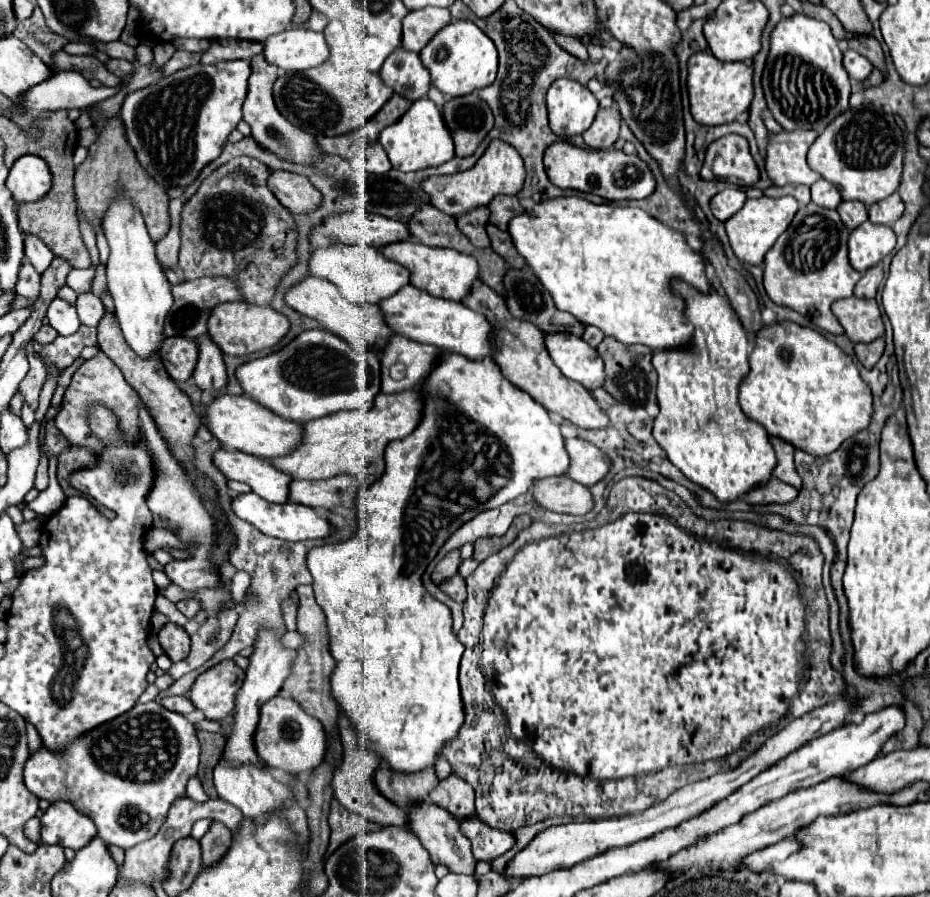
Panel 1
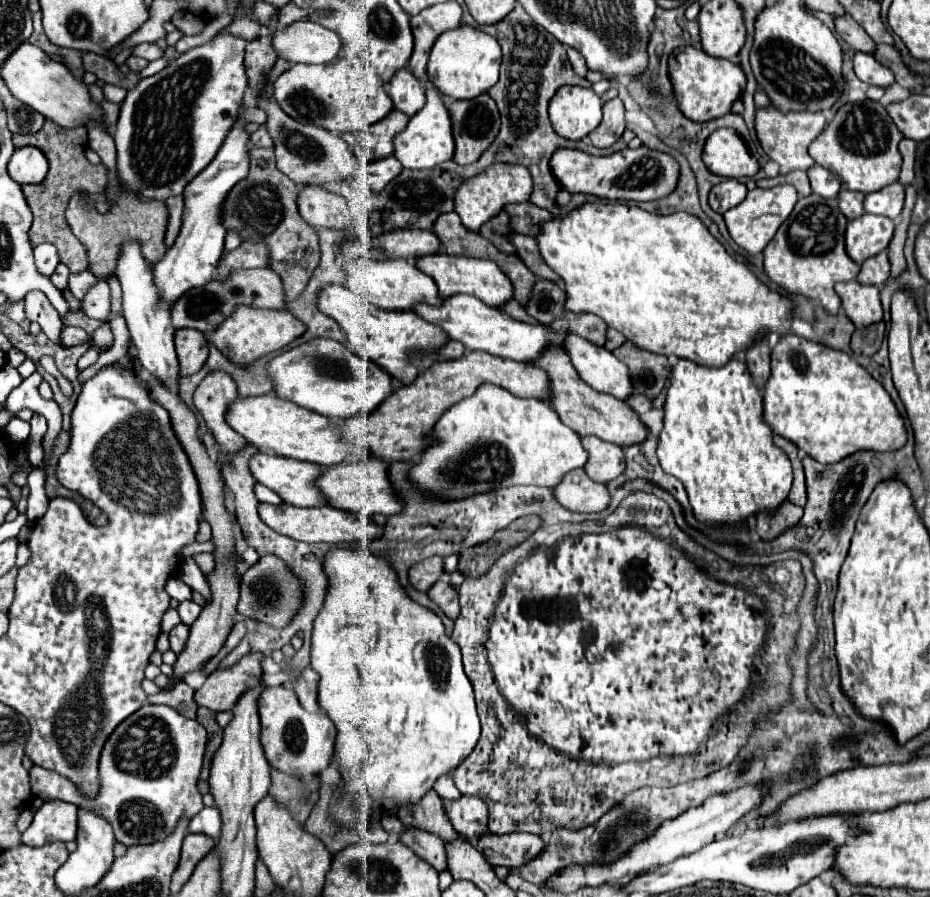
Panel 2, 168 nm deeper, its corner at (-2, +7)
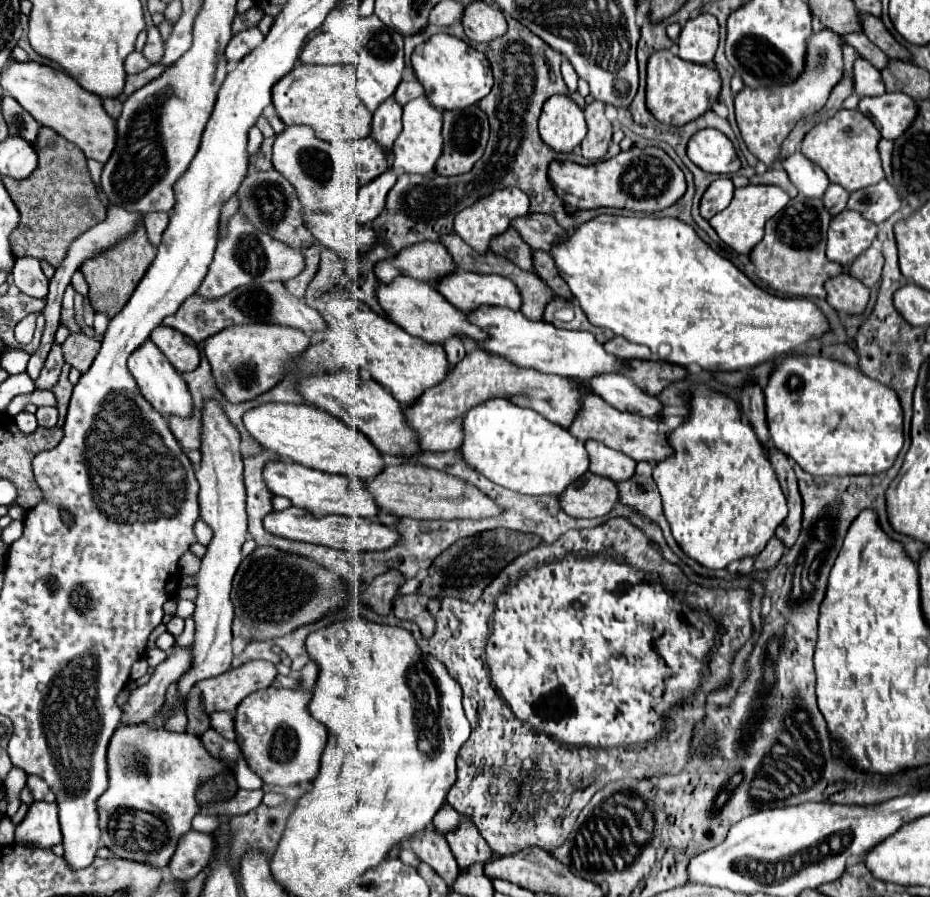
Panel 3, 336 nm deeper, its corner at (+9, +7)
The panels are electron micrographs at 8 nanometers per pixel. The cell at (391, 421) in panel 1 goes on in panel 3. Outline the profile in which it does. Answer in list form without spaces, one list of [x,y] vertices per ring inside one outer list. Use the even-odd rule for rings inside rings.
[[[471,349],[467,353],[467,357],[463,357],[463,361],[459,361],[459,365],[451,365],[447,377],[439,385],[425,389],[421,393],[421,397],[415,399],[413,405],[403,407],[403,413],[405,413],[407,425],[413,427],[413,431],[417,433],[417,443],[419,443],[421,451],[455,451],[455,449],[461,447],[461,441],[463,441],[463,433],[461,433],[463,413],[467,409],[471,409],[473,405],[479,405],[481,401],[487,401],[491,397],[509,397],[515,405],[535,409],[545,419],[549,419],[549,421],[553,421],[553,423],[557,423],[565,429],[571,425],[571,421],[575,417],[575,409],[579,409],[579,391],[577,391],[575,381],[571,381],[567,377],[559,377],[559,375],[545,375],[545,373],[539,373],[537,369],[523,369],[523,367],[511,365],[509,361],[505,361],[499,355],[495,357],[487,351]]]

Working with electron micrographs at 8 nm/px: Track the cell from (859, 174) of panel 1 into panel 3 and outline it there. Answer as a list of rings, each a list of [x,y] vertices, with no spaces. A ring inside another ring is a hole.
[[[839,109],[831,119],[817,123],[805,135],[801,143],[801,153],[817,163],[827,173],[831,183],[837,183],[851,193],[867,185],[875,185],[885,177],[877,151],[879,139],[879,131],[867,115],[859,113],[857,109]]]

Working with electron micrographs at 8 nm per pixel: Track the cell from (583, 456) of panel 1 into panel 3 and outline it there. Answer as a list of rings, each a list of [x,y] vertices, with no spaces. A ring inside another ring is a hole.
[[[585,441],[585,449],[591,457],[589,471],[595,475],[611,477],[611,481],[625,481],[635,473],[635,461],[619,451],[609,449],[599,441]]]

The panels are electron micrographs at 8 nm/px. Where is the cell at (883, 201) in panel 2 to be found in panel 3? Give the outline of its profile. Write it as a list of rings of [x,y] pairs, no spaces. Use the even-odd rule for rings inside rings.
[[[887,179],[879,181],[877,185],[853,191],[847,203],[847,209],[861,213],[865,219],[873,223],[881,223],[889,219],[901,205],[901,199],[893,185],[887,183]]]

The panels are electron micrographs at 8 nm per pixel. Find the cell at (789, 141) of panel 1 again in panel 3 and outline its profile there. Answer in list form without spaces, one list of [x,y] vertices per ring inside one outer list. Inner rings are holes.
[[[823,29],[821,33],[815,33],[809,39],[805,71],[793,85],[773,87],[773,89],[745,87],[741,93],[737,93],[735,95],[735,115],[737,115],[737,125],[739,125],[739,131],[741,131],[741,137],[747,149],[759,161],[763,161],[769,169],[775,167],[779,163],[781,143],[787,139],[795,123],[803,117],[817,113],[825,105],[831,89],[837,85],[841,75],[843,75],[841,37],[829,29]]]

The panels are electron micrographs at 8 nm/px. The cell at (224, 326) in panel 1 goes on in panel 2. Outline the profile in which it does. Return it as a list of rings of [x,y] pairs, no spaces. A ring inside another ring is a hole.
[[[236,309],[212,335],[212,343],[218,351],[236,367],[246,367],[258,357],[264,357],[272,351],[286,347],[290,341],[300,337],[306,331],[306,325],[296,319],[290,311],[268,311],[268,309]]]

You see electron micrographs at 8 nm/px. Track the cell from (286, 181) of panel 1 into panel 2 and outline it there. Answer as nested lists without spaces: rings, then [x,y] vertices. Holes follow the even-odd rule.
[[[302,187],[298,209],[314,229],[348,229],[352,225],[344,197],[334,195],[324,187]]]

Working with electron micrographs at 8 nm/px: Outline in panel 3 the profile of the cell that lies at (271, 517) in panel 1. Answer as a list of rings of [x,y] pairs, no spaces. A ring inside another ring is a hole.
[[[289,507],[283,511],[271,511],[267,517],[263,517],[263,527],[277,537],[285,537],[291,541],[303,541],[303,543],[313,543],[313,545],[327,545],[333,549],[343,549],[351,553],[359,551],[381,551],[391,547],[399,535],[393,527],[385,527],[373,519],[361,519],[361,517],[347,517],[347,515],[327,515],[321,519],[315,519],[311,513],[305,509]]]

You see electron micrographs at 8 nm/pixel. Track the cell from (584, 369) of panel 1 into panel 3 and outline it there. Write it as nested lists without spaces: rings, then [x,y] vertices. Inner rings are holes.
[[[603,373],[595,375],[589,383],[593,393],[619,411],[639,413],[643,417],[657,417],[661,403],[657,397],[643,393],[627,375],[623,373]]]

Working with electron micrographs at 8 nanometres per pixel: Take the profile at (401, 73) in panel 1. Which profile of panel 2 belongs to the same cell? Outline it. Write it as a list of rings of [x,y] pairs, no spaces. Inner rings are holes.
[[[400,69],[394,79],[390,81],[390,87],[388,87],[388,93],[390,93],[390,99],[394,103],[394,109],[396,111],[402,111],[404,115],[412,117],[414,113],[418,113],[424,105],[424,93],[426,93],[426,87],[410,73],[410,69]]]

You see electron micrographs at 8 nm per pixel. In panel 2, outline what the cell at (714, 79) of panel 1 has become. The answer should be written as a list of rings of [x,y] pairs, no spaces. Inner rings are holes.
[[[682,45],[674,49],[674,53],[668,57],[668,75],[676,93],[678,109],[686,119],[696,123],[730,113],[732,103],[746,87],[746,75],[738,63],[732,63],[728,59],[714,59],[692,45]]]

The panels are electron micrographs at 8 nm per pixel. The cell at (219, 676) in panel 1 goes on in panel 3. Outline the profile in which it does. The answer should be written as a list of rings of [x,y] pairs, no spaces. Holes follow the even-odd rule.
[[[255,659],[247,661],[219,677],[203,679],[195,685],[203,697],[203,709],[207,715],[215,711],[235,711],[235,707],[251,693],[265,689],[273,683],[277,669],[273,663]]]

